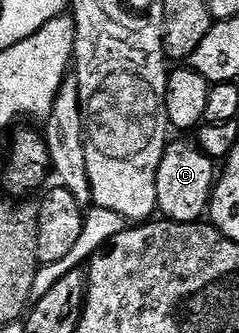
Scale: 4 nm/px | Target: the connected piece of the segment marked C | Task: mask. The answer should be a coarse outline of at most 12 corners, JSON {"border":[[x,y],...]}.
{"border":[[168,142],[157,211],[173,223],[208,214],[216,160],[194,142]]}

